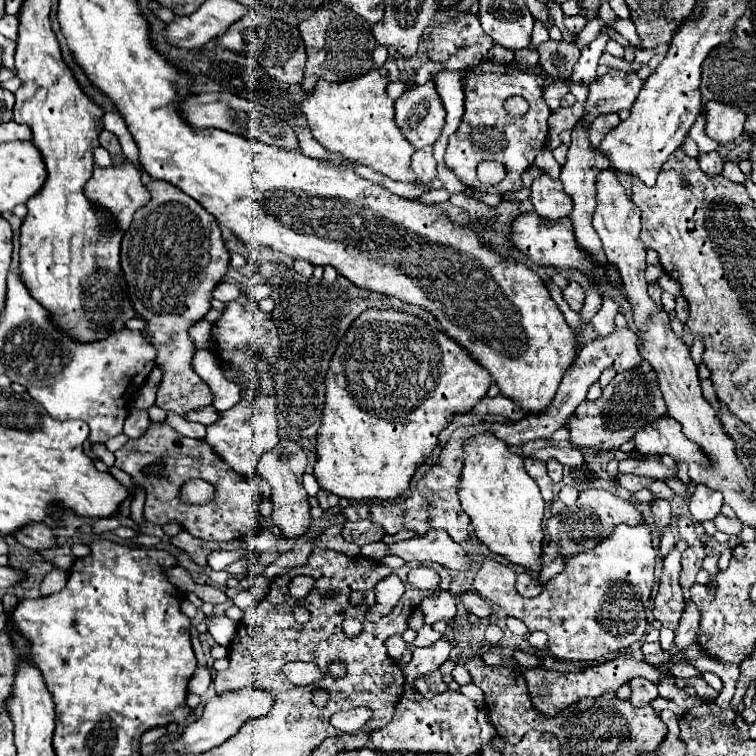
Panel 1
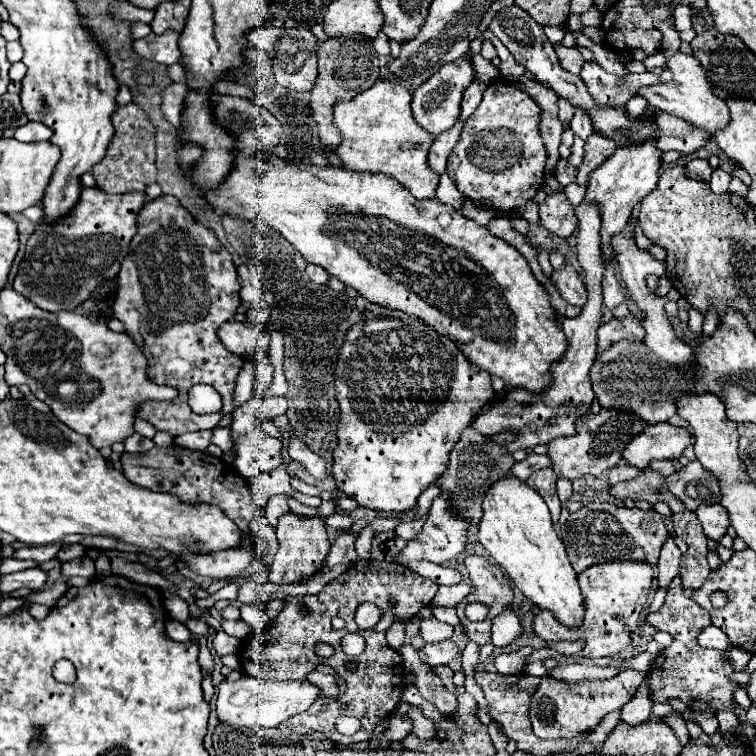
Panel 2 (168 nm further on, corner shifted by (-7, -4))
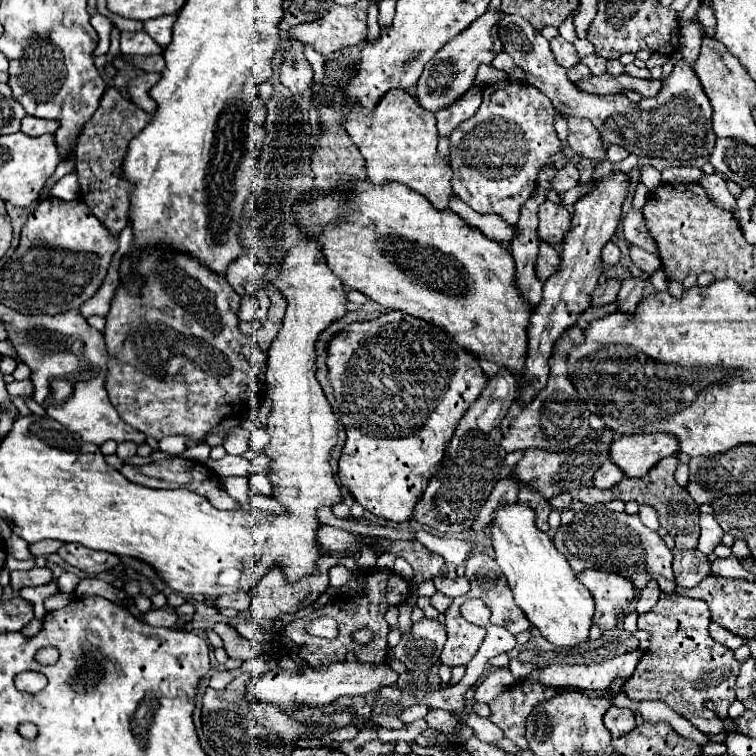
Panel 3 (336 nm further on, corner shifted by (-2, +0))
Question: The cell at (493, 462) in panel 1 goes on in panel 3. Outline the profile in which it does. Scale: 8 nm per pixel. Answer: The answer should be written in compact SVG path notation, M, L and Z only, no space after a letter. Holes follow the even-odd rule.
M521 502L499 506L491 522L491 546L495 550L495 562L503 570L515 602L529 622L559 648L573 648L585 642L593 618L591 592L577 580L551 536L537 528L535 510Z

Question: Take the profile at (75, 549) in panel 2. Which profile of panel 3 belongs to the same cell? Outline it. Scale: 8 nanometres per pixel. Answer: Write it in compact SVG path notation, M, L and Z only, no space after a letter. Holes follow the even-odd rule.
M63 544L57 554L67 564L71 564L71 566L75 566L79 570L85 570L91 576L95 576L95 574L99 574L103 570L109 570L109 568L113 568L119 562L119 558L115 554L97 552L97 550L79 546L79 544Z

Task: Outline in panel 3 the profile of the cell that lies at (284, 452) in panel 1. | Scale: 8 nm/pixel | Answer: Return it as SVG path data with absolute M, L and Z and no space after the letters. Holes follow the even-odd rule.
M325 550L321 552L319 556L319 562L317 562L317 570L319 574L309 574L309 576L303 576L299 578L297 582L289 582L283 574L283 570L279 566L273 566L273 570L269 570L263 580L259 582L259 586L255 588L253 592L253 604L251 604L251 616L253 616L253 624L261 626L261 628L267 628L275 618L281 618L283 614L293 614L297 612L299 608L307 606L311 600L317 600L329 586L329 576L327 576L327 570L331 566L337 566L337 564L345 564L347 568L353 568L353 558L351 556L337 556L337 554L327 554Z

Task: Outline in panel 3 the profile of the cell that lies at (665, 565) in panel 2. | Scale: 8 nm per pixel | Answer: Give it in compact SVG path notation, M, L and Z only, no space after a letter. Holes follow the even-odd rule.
M653 580L653 582L649 582L643 590L641 590L641 596L639 596L639 602L637 602L637 612L639 614L645 614L649 608L653 608L655 606L655 602L657 602L657 598L659 598L659 584Z

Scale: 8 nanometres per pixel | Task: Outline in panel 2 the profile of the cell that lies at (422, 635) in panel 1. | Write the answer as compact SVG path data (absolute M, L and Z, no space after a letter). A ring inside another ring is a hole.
M428 618L428 620L420 620L420 636L426 642L440 642L440 640L448 640L452 638L454 628L436 620L436 618Z

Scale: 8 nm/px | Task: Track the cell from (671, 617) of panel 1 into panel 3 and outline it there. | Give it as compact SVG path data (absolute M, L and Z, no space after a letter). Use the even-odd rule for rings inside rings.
M661 592L653 610L639 616L637 626L651 632L651 644L641 656L635 674L627 680L625 694L631 700L661 700L701 732L719 734L725 728L727 708L735 700L733 686L741 664L735 660L733 650L709 636L709 622L707 602L679 596L677 592Z

